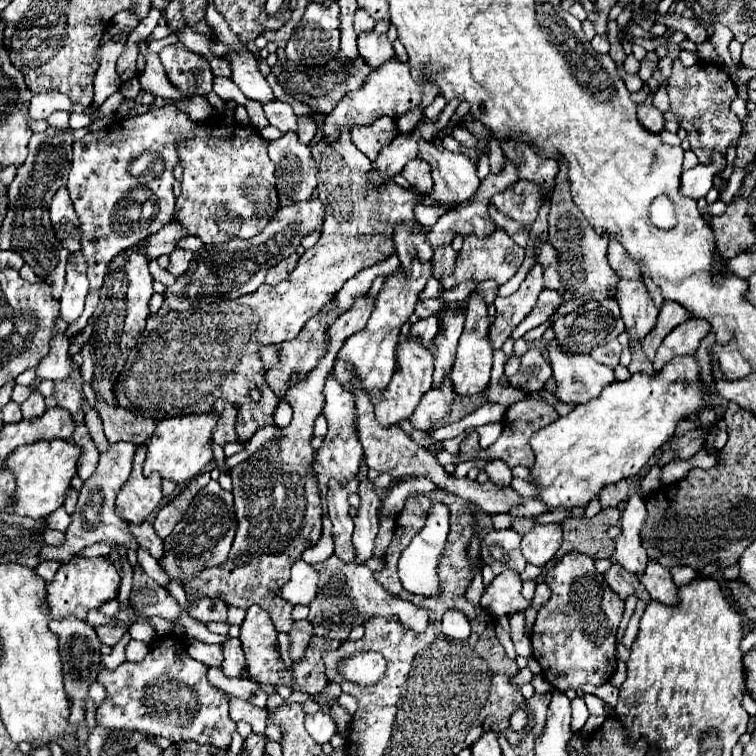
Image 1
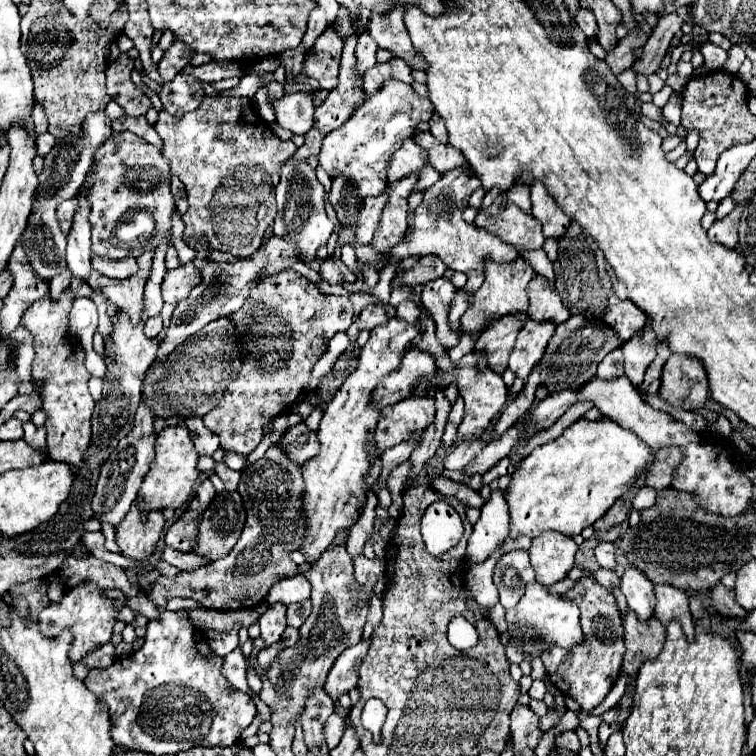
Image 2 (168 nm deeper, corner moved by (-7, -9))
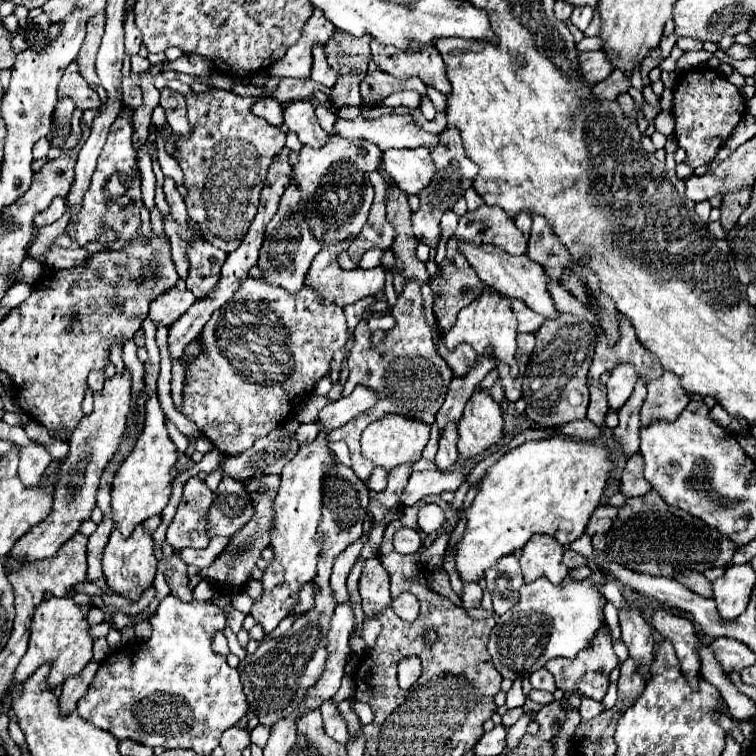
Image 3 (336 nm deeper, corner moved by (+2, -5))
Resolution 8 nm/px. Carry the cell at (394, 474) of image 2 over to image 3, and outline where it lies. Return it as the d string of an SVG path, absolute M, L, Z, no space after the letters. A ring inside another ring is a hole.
M375 467L371 473L371 479L367 481L367 487L377 491L377 493L385 491L385 487L387 487L387 473L385 473L385 469Z

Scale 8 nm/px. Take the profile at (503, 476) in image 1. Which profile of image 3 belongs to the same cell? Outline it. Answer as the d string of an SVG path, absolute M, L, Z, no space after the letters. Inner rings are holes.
M463 581L461 605L463 605L465 609L479 609L479 607L481 607L481 587L477 587L477 583L467 583L467 581Z

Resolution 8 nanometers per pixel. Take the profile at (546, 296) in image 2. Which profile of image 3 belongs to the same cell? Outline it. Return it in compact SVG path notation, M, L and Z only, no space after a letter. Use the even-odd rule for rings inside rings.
M513 299L511 309L517 317L517 331L519 333L535 333L541 327L541 323L545 321L545 317L541 317L533 309L525 307L525 303L521 299Z

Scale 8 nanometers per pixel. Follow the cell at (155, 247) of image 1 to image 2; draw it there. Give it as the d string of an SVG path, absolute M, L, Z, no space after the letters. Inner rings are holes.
M92 255L92 269L100 271L102 275L112 277L112 279L126 279L138 271L138 263L132 257L102 259L98 255Z

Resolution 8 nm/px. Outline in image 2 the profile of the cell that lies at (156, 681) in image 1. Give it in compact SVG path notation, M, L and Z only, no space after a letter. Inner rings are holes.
M186 609L174 613L162 611L158 619L148 623L148 633L142 649L130 653L128 657L116 659L108 669L92 669L84 683L88 691L92 691L100 701L108 705L112 739L118 747L152 755L176 755L192 747L230 747L252 723L256 705L246 693L230 687L222 675L222 663L224 657L218 657L210 649L206 635L192 623Z

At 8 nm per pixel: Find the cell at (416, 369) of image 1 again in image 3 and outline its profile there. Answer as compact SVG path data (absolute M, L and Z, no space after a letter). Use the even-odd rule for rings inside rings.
M387 413L385 417L367 425L367 429L363 431L363 437L361 437L363 455L387 471L391 471L393 467L401 463L415 463L421 459L421 451L429 441L429 429L431 427L423 421L417 421L405 415L397 415L397 413Z

